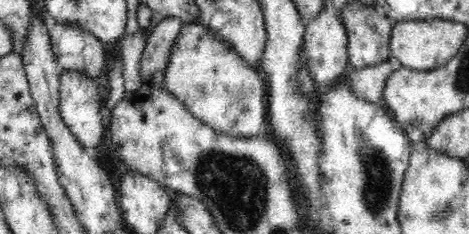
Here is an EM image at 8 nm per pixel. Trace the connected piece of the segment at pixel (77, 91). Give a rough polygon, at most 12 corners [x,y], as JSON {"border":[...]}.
{"border":[[62,72],[60,114],[92,152],[107,126],[99,85]]}

